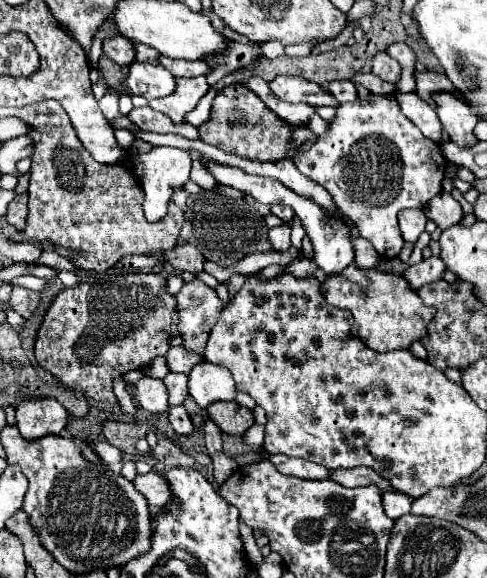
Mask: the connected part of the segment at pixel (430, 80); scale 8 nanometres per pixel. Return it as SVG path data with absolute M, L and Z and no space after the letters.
M424 71L424 73L414 73L414 79L416 79L416 93L428 101L430 97L430 91L438 91L438 87L442 87L442 91L450 91L454 95L458 95L458 91L454 91L450 87L450 81L442 75L442 73L434 73L434 71Z

